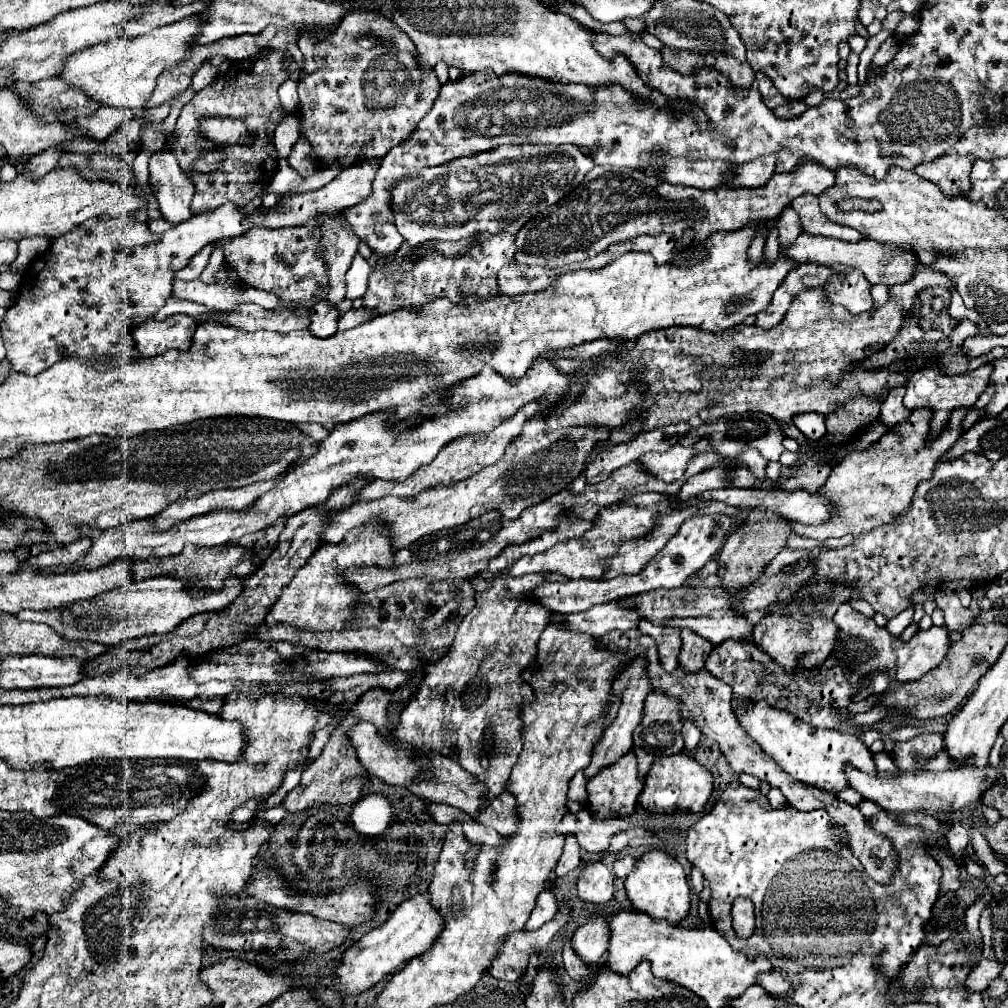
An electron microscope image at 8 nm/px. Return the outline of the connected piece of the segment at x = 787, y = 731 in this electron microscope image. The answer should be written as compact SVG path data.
M741 702L735 708L735 716L739 718L739 726L749 734L749 738L755 740L759 748L767 756L771 756L787 774L791 774L795 780L803 784L835 792L849 786L843 774L845 764L851 764L861 772L871 772L871 774L877 772L873 764L873 754L851 732L843 734L837 730L813 728L803 720L787 714L785 710L771 708L767 702L759 702L759 704Z

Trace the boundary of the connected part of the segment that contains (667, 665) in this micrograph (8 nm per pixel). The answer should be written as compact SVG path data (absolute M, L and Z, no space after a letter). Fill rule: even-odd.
M641 620L639 632L655 638L657 648L659 648L659 660L661 660L663 668L667 672L673 672L679 666L679 644L681 644L679 630L671 628L671 626L653 624L651 620Z

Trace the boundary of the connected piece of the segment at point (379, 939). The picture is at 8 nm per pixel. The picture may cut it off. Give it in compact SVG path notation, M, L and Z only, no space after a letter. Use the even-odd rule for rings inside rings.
M429 890L411 896L409 900L401 902L389 916L385 924L371 930L369 934L361 936L345 954L343 962L337 970L337 988L345 996L361 994L369 990L373 984L385 980L385 976L401 970L407 962L417 958L423 950L429 950L431 942L437 940L439 932L443 930L441 912L435 910L431 904Z

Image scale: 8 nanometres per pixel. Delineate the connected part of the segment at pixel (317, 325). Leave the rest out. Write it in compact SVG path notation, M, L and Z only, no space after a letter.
M319 302L311 308L311 324L307 330L313 336L327 338L337 332L337 316L339 316L339 312L331 304Z

